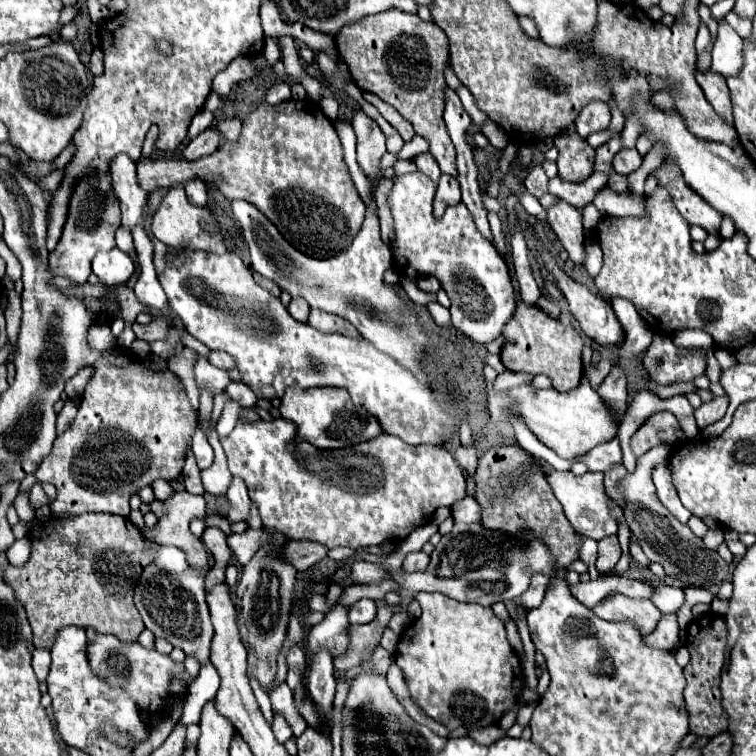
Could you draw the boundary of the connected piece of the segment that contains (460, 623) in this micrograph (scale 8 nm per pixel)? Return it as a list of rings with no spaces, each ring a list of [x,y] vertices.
[[[420,591],[414,599],[420,603],[422,615],[402,633],[396,649],[396,663],[404,671],[412,701],[448,729],[496,725],[524,687],[520,659],[506,639],[504,623],[490,607],[458,603],[440,593]]]

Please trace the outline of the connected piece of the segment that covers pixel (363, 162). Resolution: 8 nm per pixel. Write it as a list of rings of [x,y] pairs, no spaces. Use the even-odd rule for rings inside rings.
[[[356,109],[352,113],[350,125],[356,133],[356,145],[358,145],[358,165],[362,167],[362,171],[368,175],[368,179],[372,181],[372,189],[376,185],[376,177],[380,177],[380,157],[386,153],[386,137],[382,133],[382,129],[378,127],[378,123],[374,119],[370,119],[362,109]]]

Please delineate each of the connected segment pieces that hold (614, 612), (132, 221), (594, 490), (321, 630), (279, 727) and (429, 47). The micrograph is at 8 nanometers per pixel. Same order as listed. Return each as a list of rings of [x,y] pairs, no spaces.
[[[614,595],[610,599],[600,601],[598,605],[594,605],[592,609],[600,619],[606,621],[634,621],[638,625],[638,629],[648,635],[654,631],[658,619],[662,617],[662,613],[654,607],[654,603],[650,599],[630,599],[626,595]]]
[[[126,155],[114,157],[110,163],[110,173],[112,173],[114,193],[120,199],[122,225],[132,231],[144,219],[144,207],[146,207],[148,193],[138,185],[136,163],[130,157]]]
[[[548,469],[546,471],[546,479],[554,491],[554,497],[562,503],[564,513],[568,517],[568,521],[572,523],[574,531],[592,539],[604,539],[610,535],[618,533],[618,525],[616,521],[608,515],[608,499],[604,493],[604,473],[584,473],[584,475],[574,475],[572,471],[556,471],[556,469]]]
[[[336,605],[322,623],[318,623],[310,629],[306,661],[310,663],[310,655],[320,647],[330,649],[330,653],[334,657],[342,655],[348,645],[348,627],[350,627],[350,623],[348,623],[348,615],[346,615],[346,607]]]
[[[274,713],[274,723],[272,723],[272,731],[276,735],[278,743],[286,743],[288,739],[292,739],[292,729],[288,727],[288,723],[284,721],[284,717],[280,713]]]
[[[388,9],[344,25],[334,39],[336,51],[348,65],[352,81],[362,91],[370,91],[394,105],[398,113],[414,125],[416,133],[430,143],[430,153],[438,161],[442,173],[456,177],[456,153],[442,119],[446,103],[444,73],[448,69],[446,33],[436,23],[422,21],[418,15]]]

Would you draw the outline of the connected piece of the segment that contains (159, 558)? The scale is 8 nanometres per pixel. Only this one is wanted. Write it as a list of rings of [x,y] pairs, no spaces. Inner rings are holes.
[[[144,537],[144,541],[154,551],[152,563],[158,565],[160,569],[166,569],[168,573],[184,573],[188,569],[188,559],[186,559],[184,551],[180,551],[178,547],[162,545],[162,543],[156,543],[154,539],[148,539],[148,537]]]

